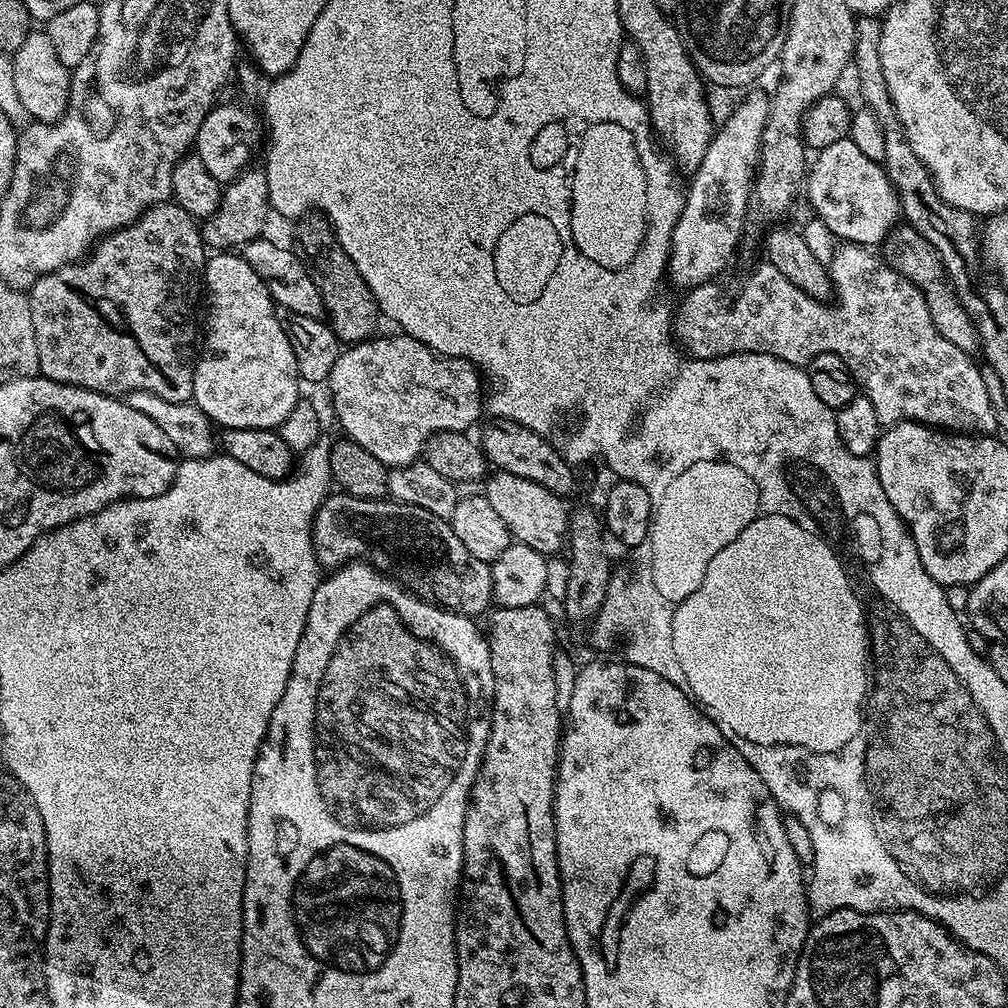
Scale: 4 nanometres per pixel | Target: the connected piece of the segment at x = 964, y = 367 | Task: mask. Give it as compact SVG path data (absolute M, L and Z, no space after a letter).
M847 242L841 243L839 247L840 249L832 256L832 264L830 260L830 263L827 265L828 274L832 278L832 287L834 289L834 303L831 306L823 300L815 300L806 295L802 290L798 290L798 286L794 286L794 282L790 282L790 278L786 278L782 274L782 270L778 270L773 264L761 262L741 282L740 289L733 294L732 300L719 288L719 283L716 282L700 284L698 287L687 289L683 293L684 301L681 302L680 309L675 309L674 312L674 336L678 341L679 347L689 357L697 360L717 360L719 356L729 356L735 352L761 352L767 356L778 358L787 364L798 364L801 366L807 366L813 358L823 352L838 354L838 358L842 358L842 362L846 362L846 366L852 372L859 391L866 398L870 398L870 402L874 402L874 411L878 413L881 425L891 426L901 424L903 420L914 420L917 424L927 424L937 430L951 430L956 434L995 433L998 425L994 418L994 406L990 406L990 394L986 390L986 382L984 381L984 373L981 365L971 364L968 361L971 360L969 353L958 350L958 346L954 346L954 342L946 342L946 338L942 338L942 334L938 334L938 330L934 330L934 322L930 318L928 303L922 294L922 290L918 290L918 286L914 286L914 282L910 282L905 276L893 270L892 265L881 259L879 255L876 257L872 253L875 251L869 250L867 247L859 244L850 244Z

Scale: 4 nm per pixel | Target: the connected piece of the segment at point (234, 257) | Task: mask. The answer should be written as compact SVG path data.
M221 251L219 254L212 254L207 257L204 266L204 275L202 277L203 287L206 289L206 308L208 304L208 337L202 340L202 355L196 362L196 373L194 374L194 390L192 391L192 400L195 405L201 409L212 421L213 425L221 429L226 428L271 428L279 429L280 425L286 422L289 414L294 410L297 401L301 399L300 387L302 381L296 374L296 359L294 350L290 346L287 327L276 317L278 313L277 305L269 294L267 286L254 274L254 266L244 260L243 255L235 251Z

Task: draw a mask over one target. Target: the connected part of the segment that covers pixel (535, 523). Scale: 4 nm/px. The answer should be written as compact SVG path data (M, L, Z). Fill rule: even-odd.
M496 470L483 481L482 487L484 487L482 495L488 499L490 507L501 516L502 522L506 522L513 541L538 550L546 558L555 557L559 553L556 551L565 547L568 539L570 512L567 507L564 509L565 501L561 497L555 496L550 490L546 490L546 486L538 486L538 482L530 482L530 478L518 478L518 474L506 474Z

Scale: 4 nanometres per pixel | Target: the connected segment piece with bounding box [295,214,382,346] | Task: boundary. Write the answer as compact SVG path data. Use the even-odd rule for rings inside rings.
M308 214L295 228L296 240L300 243L299 255L308 267L309 278L314 286L318 286L318 294L322 294L326 320L331 324L334 334L348 346L369 339L377 331L376 323L382 320L380 306L376 303L370 286L366 286L366 278L358 274L358 266L350 254L342 250L332 223L323 215Z

